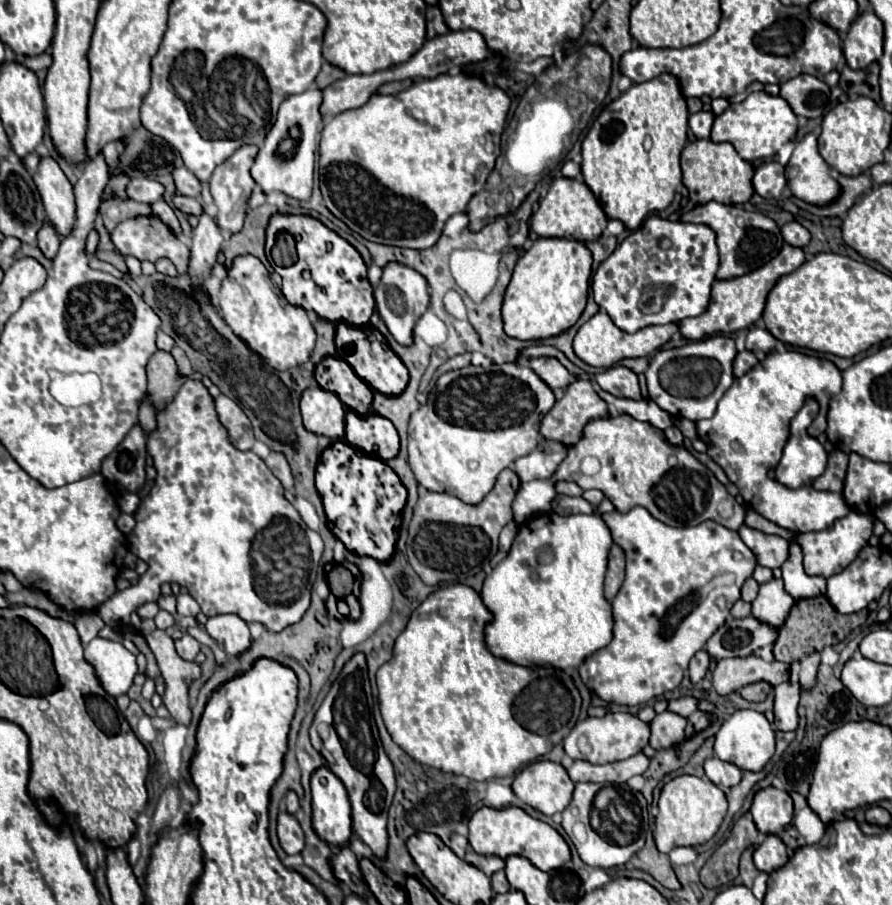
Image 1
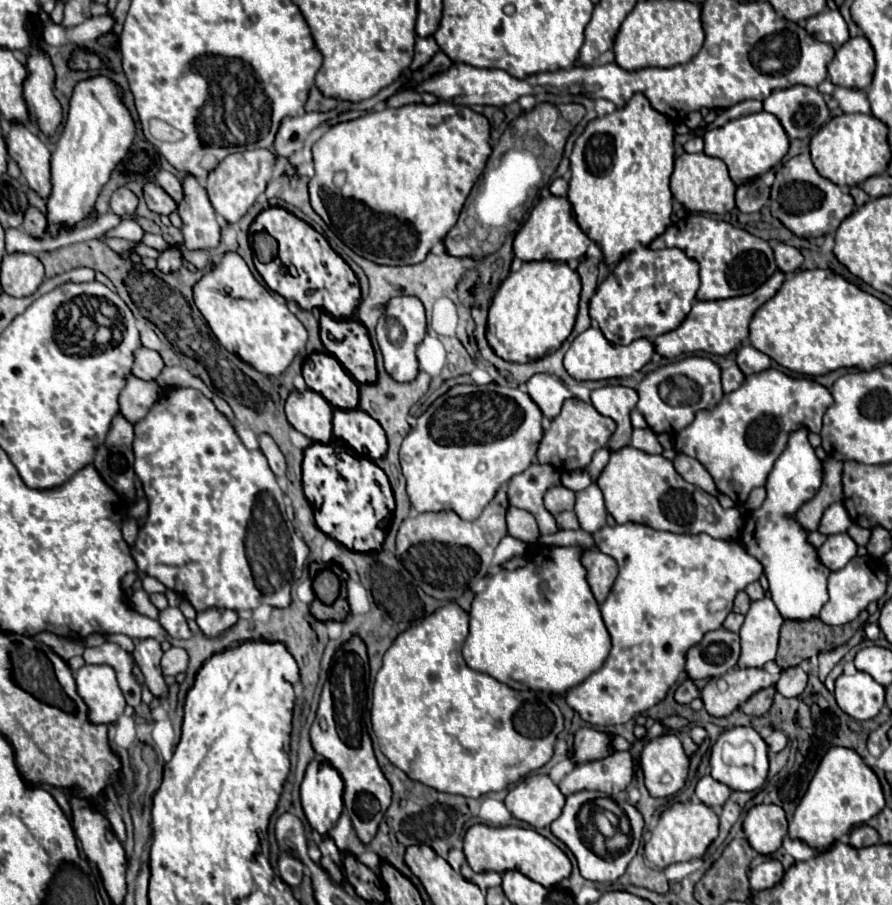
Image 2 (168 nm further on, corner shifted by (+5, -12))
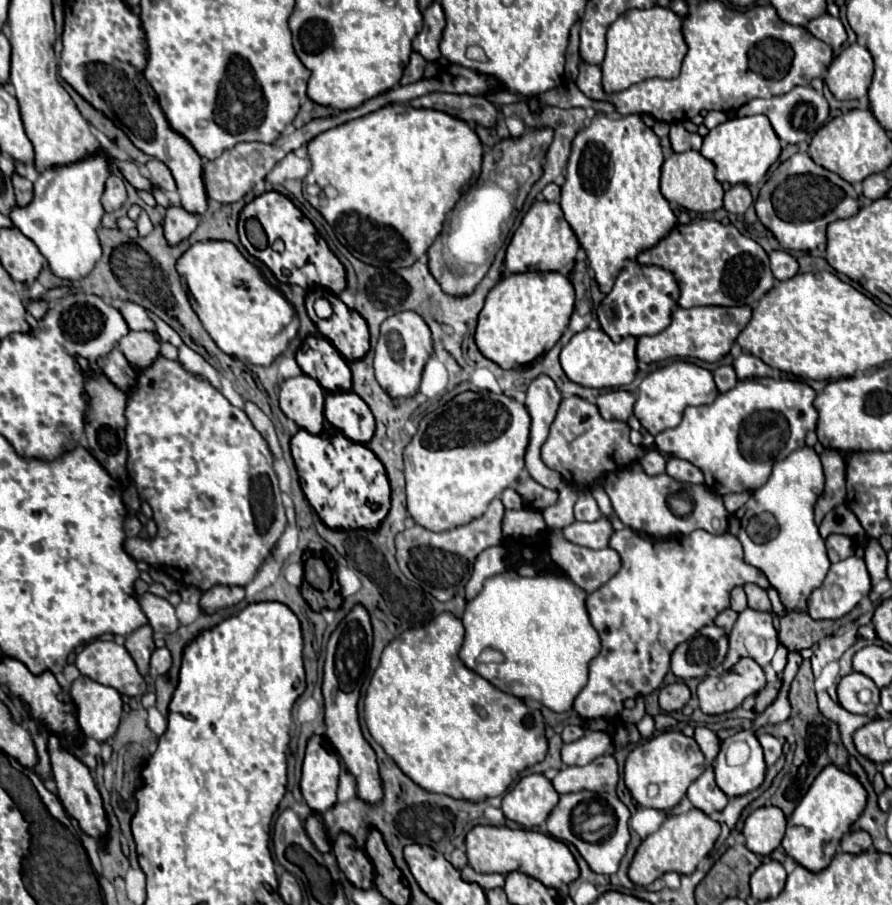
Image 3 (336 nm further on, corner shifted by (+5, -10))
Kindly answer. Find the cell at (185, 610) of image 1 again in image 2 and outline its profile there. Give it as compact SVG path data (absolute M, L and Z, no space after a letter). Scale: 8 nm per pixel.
M164 608L160 610L160 616L158 616L158 622L160 626L166 630L166 634L170 638L190 638L192 632L186 624L186 618L182 616L180 608Z

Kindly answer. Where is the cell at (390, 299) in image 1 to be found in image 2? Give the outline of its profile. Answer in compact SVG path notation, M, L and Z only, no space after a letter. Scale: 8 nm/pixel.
M398 296L392 298L386 306L384 316L378 320L376 338L380 352L384 356L384 368L396 382L412 382L418 376L418 360L416 348L426 336L426 316L424 306L414 296Z

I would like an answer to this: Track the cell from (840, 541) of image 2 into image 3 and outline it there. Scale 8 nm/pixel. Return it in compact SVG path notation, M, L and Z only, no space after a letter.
M832 534L826 538L826 550L828 550L828 558L832 564L848 558L854 554L854 542L848 536L840 536L840 534Z

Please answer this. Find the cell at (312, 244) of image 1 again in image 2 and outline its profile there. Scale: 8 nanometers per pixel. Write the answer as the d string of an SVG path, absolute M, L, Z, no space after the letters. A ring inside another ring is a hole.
M272 206L272 208L266 208L262 210L249 229L249 237L254 237L254 232L268 232L276 242L278 242L278 254L272 262L268 264L254 263L256 270L260 273L260 276L264 278L264 282L274 290L278 292L280 296L284 296L286 300L294 300L300 308L304 310L312 310L312 308L322 308L326 312L330 312L334 318L350 318L352 312L356 310L358 302L360 302L360 286L358 286L358 278L354 276L352 268L330 248L330 244L326 242L324 236L320 236L310 224L306 224L304 220L296 218L292 212L280 208L280 206ZM280 266L286 268L286 272L280 270Z

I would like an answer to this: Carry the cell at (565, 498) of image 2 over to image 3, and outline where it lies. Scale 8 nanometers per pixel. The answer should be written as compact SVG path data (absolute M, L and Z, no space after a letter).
M528 480L524 484L516 484L516 490L520 490L526 506L534 508L534 510L544 510L544 508L548 508L548 506L558 502L558 492L550 490L550 488L544 488L536 480Z

